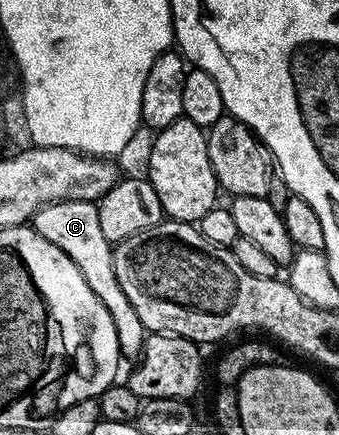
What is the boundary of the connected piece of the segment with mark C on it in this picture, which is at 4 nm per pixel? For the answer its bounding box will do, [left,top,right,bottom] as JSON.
[31,201,147,359]

